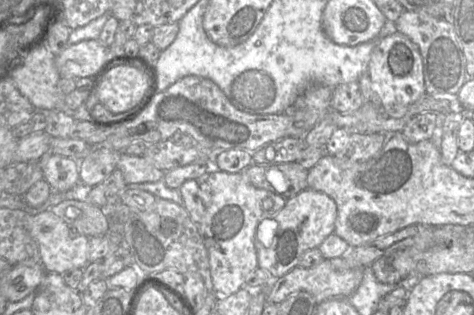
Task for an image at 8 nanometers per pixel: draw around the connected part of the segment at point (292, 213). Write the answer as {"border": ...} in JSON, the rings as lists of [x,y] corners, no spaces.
{"border":[[[306,188],[286,200],[285,206],[273,218],[262,220],[255,234],[258,267],[266,270],[271,278],[284,276],[299,266],[302,255],[321,243],[335,231],[337,205],[327,194]]]}

